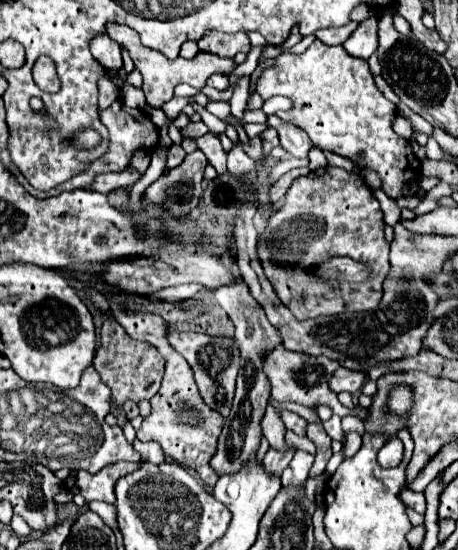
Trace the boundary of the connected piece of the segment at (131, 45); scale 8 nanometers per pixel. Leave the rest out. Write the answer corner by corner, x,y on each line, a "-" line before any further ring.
112,24
112,26
108,26
108,36
110,36
112,40
116,40
122,48
126,48
126,50
130,52
130,58
134,60
138,72
142,74
142,92
144,92
144,96
146,96
148,106
152,106
152,108
160,108
164,102
168,102
168,100
172,98
174,86
182,84
182,82
186,82
186,84
190,84
190,86
194,86
194,88
202,88
202,86
206,86
208,76
212,76
212,74
230,74
230,72
236,68
234,60
230,60
230,58
220,58
220,56
214,56
214,54
204,54
204,52
200,52
200,54
198,54
196,58
192,58
192,60
184,60
184,58
180,58
180,56
178,56
176,60
164,58
164,54
146,48
146,46
140,42
138,34
136,34
132,28
128,28
128,26

